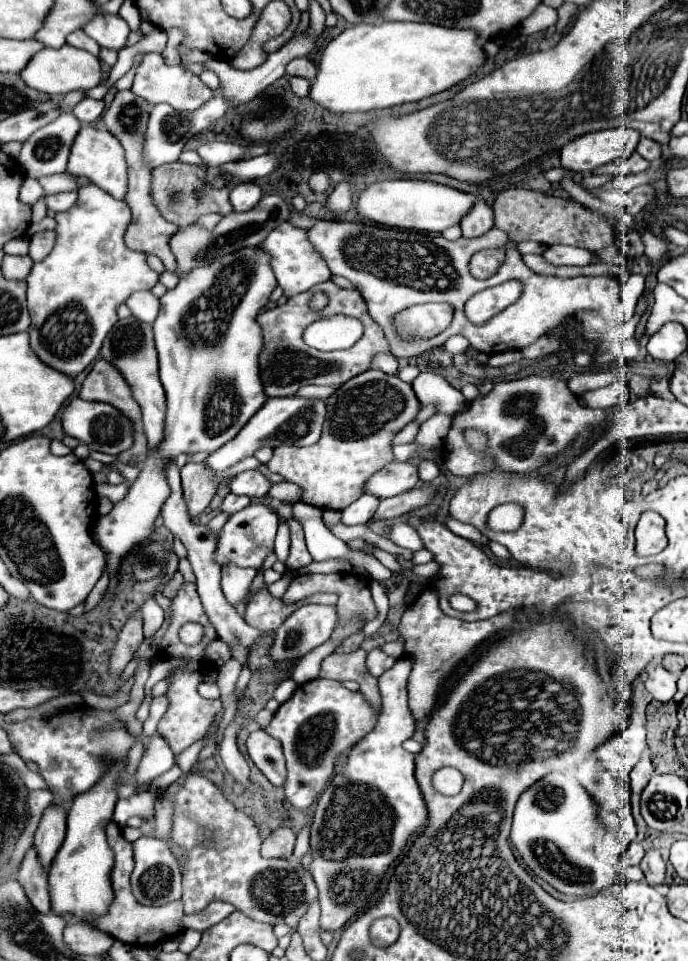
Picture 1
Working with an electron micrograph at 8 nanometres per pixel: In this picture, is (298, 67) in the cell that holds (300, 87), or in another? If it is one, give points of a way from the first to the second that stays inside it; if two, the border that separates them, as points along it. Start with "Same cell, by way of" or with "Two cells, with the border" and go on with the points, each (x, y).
Two cells, with the border (288, 76), (312, 80)

